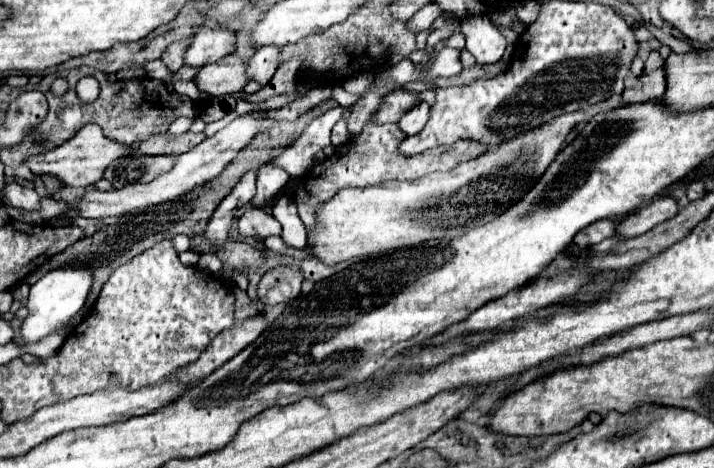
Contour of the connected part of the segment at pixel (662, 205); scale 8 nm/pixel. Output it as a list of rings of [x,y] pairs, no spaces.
[[[672,197],[654,199],[650,205],[642,207],[640,211],[634,211],[626,219],[622,219],[616,225],[616,235],[624,235],[624,239],[638,237],[638,235],[650,231],[652,227],[656,227],[658,223],[672,219],[676,213],[678,213],[676,199],[672,199]]]

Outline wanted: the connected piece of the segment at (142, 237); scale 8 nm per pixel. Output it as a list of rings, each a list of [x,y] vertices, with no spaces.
[[[246,147],[238,153],[238,157],[212,181],[204,183],[202,187],[198,187],[196,191],[184,195],[182,203],[180,201],[172,201],[172,203],[164,203],[160,207],[148,207],[146,211],[140,213],[128,213],[124,217],[118,219],[118,223],[108,225],[104,229],[100,229],[94,237],[86,237],[78,243],[74,243],[72,247],[68,247],[64,253],[56,255],[54,259],[50,259],[48,269],[52,267],[60,267],[64,263],[82,263],[82,265],[90,265],[94,267],[94,287],[86,299],[86,307],[84,309],[92,309],[102,285],[108,281],[108,277],[112,275],[112,271],[120,265],[124,265],[126,261],[134,259],[136,255],[140,255],[144,249],[150,249],[156,245],[156,241],[162,239],[172,239],[178,233],[184,233],[188,237],[192,235],[200,235],[206,229],[206,223],[210,219],[210,215],[214,213],[214,209],[220,205],[220,201],[232,191],[232,187],[236,187],[236,183],[240,181],[240,175],[244,175],[244,171],[250,169],[258,169],[262,167],[268,159],[272,159],[270,151],[258,151],[252,147]]]

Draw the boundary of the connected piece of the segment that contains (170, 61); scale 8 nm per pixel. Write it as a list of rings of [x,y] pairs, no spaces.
[[[182,39],[182,41],[174,41],[170,43],[164,53],[162,53],[162,61],[170,67],[170,69],[180,69],[184,65],[184,51],[188,49],[190,39]]]

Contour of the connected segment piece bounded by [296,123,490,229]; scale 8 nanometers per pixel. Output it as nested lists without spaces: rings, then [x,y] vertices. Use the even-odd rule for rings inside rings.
[[[366,123],[364,131],[355,137],[358,138],[358,142],[354,141],[350,147],[342,147],[340,153],[334,153],[332,157],[324,159],[322,163],[316,163],[296,189],[298,213],[300,213],[300,219],[306,225],[306,229],[310,229],[316,221],[316,215],[314,215],[316,207],[322,205],[326,199],[334,197],[334,193],[338,193],[342,187],[370,187],[370,185],[378,185],[388,179],[418,179],[432,171],[450,171],[458,163],[476,159],[490,149],[478,141],[466,139],[466,141],[458,141],[454,145],[428,149],[414,157],[404,157],[398,153],[398,145],[404,137],[406,135],[398,129],[396,123],[386,123],[386,125]]]

